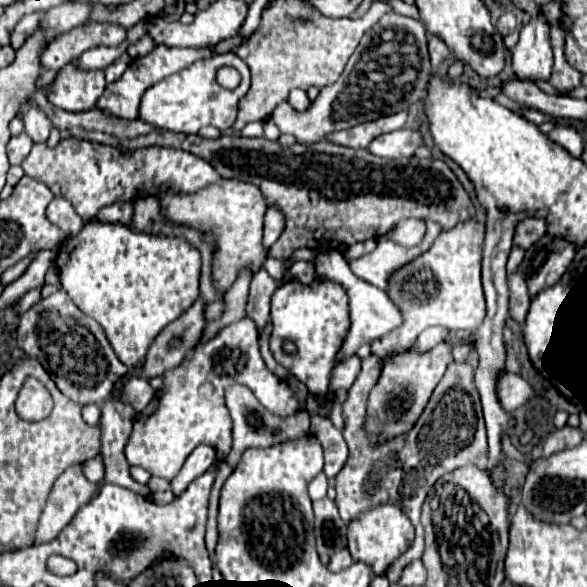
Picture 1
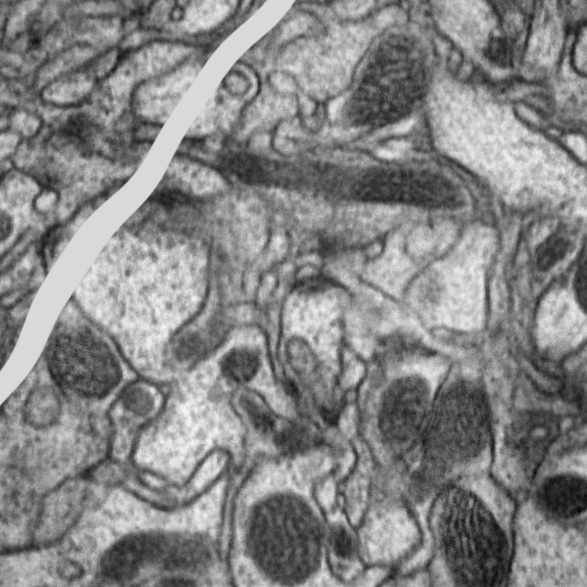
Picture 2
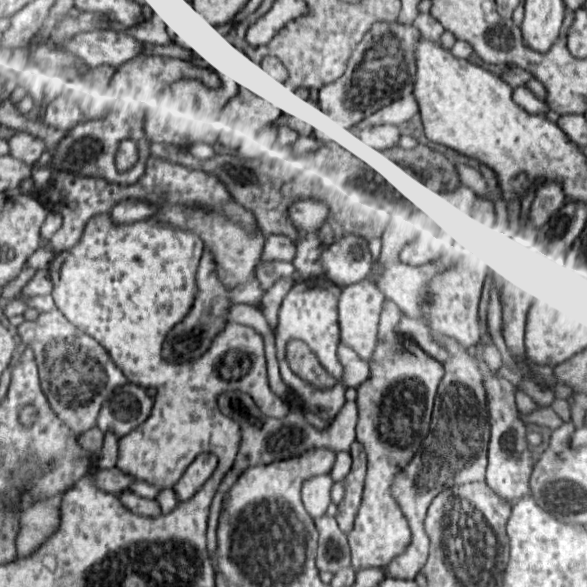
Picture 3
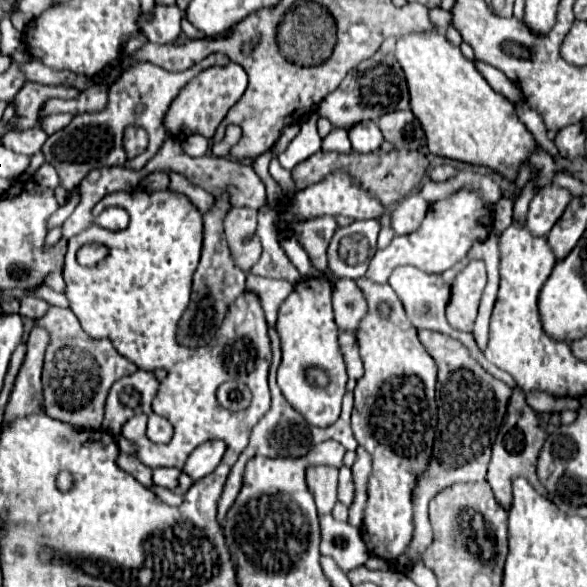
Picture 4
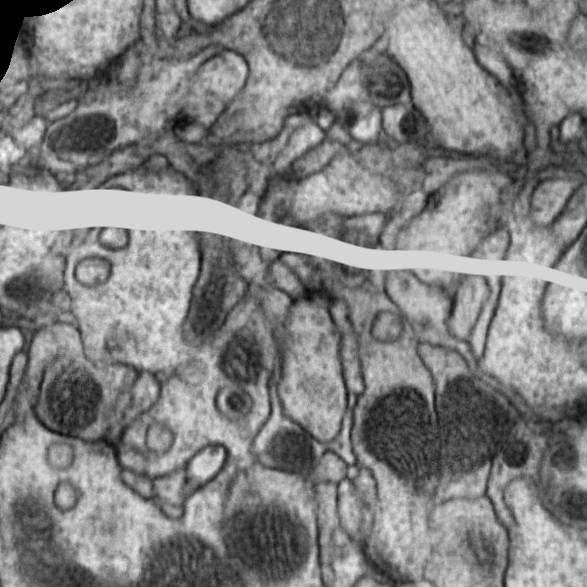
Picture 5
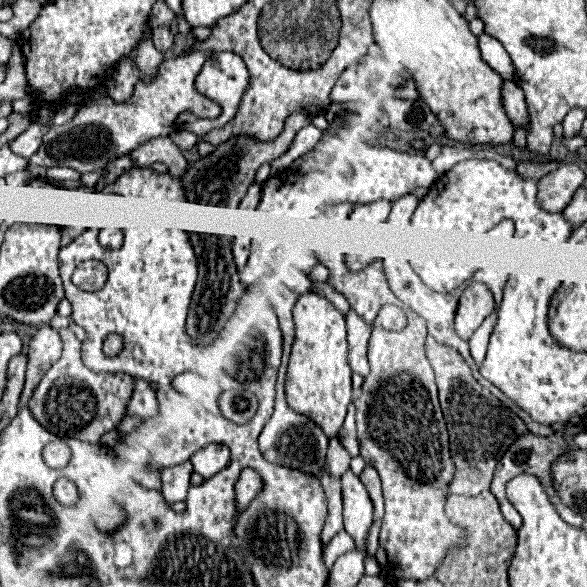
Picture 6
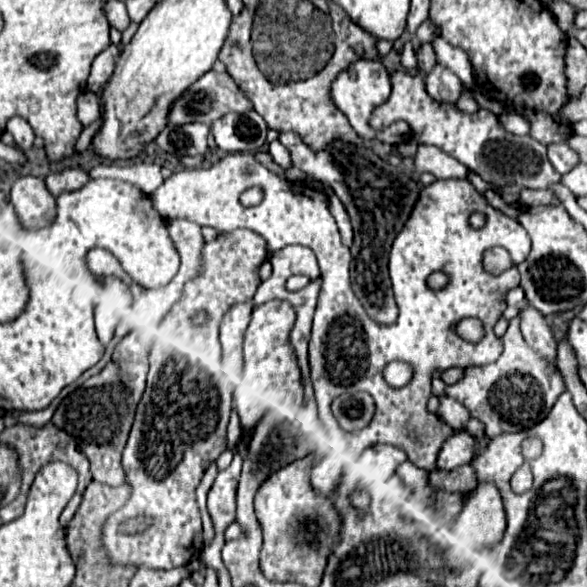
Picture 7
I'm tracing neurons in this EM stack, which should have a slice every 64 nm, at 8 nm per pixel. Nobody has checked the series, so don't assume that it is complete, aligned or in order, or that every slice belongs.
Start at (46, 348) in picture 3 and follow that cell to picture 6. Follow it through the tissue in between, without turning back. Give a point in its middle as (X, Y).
(73, 401)

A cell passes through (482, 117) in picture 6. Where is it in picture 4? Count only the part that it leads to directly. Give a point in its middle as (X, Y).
(464, 119)

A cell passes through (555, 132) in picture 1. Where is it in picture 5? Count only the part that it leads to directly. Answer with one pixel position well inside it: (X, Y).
(573, 130)

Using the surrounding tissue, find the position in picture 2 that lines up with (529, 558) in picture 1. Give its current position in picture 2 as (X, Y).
(534, 562)

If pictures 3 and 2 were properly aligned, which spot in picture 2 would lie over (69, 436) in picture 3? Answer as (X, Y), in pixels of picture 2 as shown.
(81, 428)

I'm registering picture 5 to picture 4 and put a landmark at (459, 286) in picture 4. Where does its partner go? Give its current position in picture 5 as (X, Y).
(458, 295)

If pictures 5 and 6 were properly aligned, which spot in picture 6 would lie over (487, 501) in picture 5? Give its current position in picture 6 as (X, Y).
(490, 496)

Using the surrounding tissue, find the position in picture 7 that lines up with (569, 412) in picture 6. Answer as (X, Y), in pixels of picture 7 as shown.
(13, 391)

